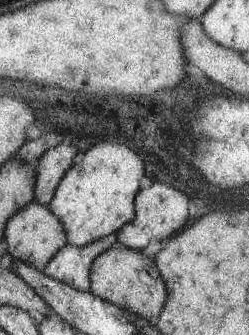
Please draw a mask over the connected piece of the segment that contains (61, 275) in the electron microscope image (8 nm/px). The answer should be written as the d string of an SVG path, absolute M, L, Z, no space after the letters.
M109 234L82 247L66 243L53 257L50 257L41 273L45 277L68 285L71 289L88 292L90 265L94 257L115 246L116 241L116 235Z

